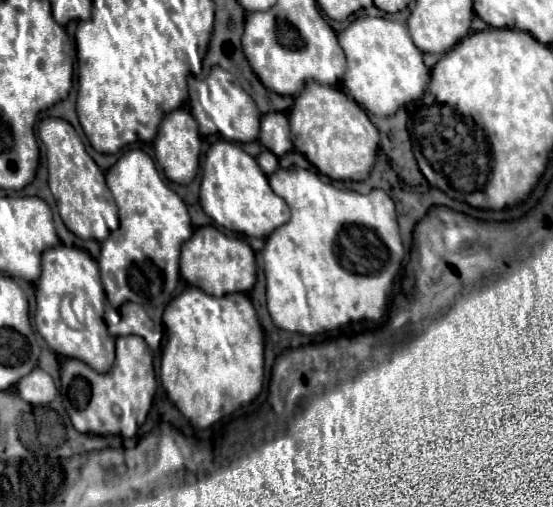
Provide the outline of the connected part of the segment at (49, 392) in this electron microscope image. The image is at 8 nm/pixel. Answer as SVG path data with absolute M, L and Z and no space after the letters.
M35 368L35 370L31 370L31 374L27 374L27 378L21 378L17 382L17 392L25 402L29 402L33 406L49 404L57 394L53 378L47 372L43 372L41 368Z

